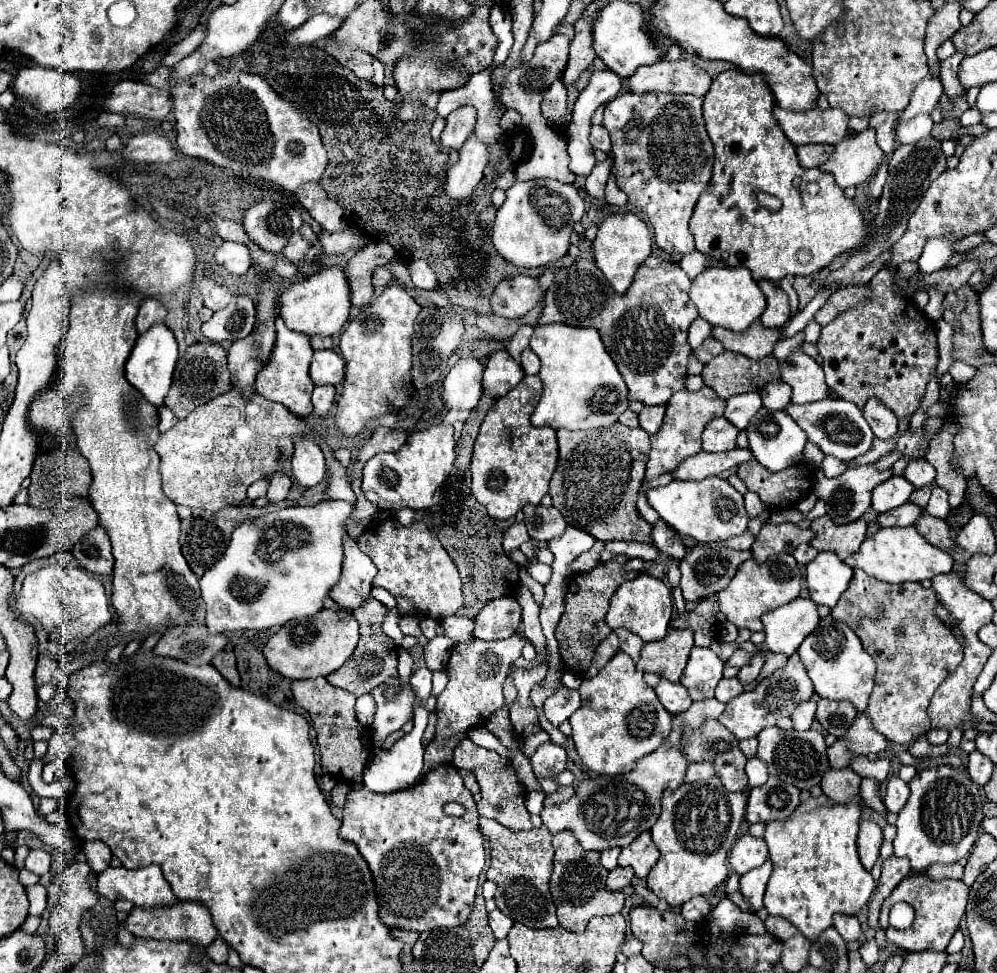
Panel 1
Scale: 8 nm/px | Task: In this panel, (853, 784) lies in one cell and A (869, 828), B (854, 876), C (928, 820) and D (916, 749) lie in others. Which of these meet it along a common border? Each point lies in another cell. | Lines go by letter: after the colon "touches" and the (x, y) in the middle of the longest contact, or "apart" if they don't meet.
A: apart
B: touches (838, 802)
C: apart
D: apart

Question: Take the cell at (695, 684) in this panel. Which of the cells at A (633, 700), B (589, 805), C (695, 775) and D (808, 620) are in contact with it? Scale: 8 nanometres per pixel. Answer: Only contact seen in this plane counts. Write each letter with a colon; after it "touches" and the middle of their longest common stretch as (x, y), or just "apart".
A: apart
B: touches (703, 700)
C: apart
D: apart

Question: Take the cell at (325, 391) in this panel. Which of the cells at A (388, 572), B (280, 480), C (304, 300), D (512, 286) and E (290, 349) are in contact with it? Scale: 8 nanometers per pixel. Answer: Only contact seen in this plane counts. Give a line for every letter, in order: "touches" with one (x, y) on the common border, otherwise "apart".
A: apart
B: apart
C: apart
D: apart
E: touches (311, 401)

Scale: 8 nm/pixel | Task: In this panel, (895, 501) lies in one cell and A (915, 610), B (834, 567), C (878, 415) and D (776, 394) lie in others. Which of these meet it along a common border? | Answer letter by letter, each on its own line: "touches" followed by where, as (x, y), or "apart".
A: apart
B: apart
C: apart
D: apart

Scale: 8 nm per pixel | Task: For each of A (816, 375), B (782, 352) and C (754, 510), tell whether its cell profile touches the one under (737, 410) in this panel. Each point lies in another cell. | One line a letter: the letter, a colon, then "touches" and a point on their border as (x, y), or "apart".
A: apart
B: apart
C: apart

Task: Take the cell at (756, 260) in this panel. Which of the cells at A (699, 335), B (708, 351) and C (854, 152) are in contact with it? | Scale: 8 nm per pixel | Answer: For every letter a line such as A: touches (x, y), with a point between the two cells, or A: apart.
A: apart
B: apart
C: touches (833, 177)

